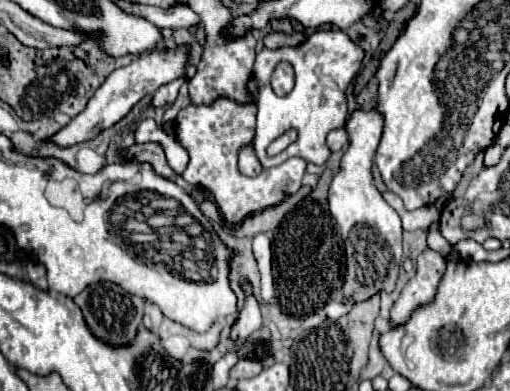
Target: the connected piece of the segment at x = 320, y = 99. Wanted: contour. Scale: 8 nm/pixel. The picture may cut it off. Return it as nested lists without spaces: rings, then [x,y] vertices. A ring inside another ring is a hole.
[[[341,29],[315,31],[307,41],[303,41],[297,47],[291,47],[291,45],[285,45],[279,49],[263,47],[257,53],[255,65],[253,65],[253,79],[259,87],[259,93],[257,93],[257,133],[255,133],[253,145],[263,167],[275,167],[295,155],[317,165],[323,165],[327,161],[331,151],[325,145],[325,135],[331,129],[343,127],[347,121],[347,87],[357,75],[363,57],[365,57],[365,51]],[[281,61],[291,63],[295,69],[295,87],[287,97],[277,97],[269,85],[271,73],[275,65]],[[289,129],[297,131],[297,141],[293,141],[279,155],[269,157],[267,155],[269,143]]]

